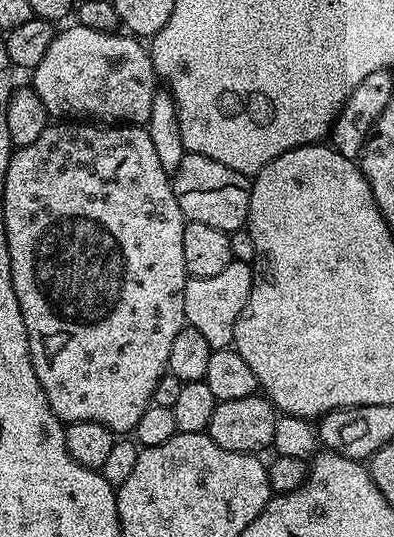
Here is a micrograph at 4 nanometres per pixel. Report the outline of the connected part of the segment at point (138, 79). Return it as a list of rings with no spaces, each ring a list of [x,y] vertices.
[[[72,25],[60,30],[34,67],[33,86],[48,116],[59,121],[145,125],[157,90],[155,66],[146,46],[130,34]]]

